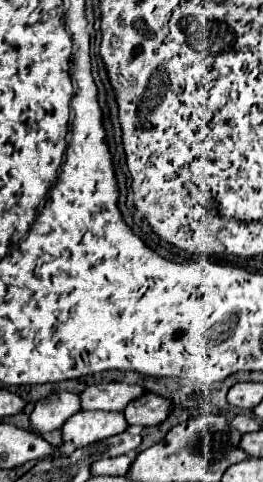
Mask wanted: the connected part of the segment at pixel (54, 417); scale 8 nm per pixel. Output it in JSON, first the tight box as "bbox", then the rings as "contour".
{"bbox":[31,393,81,435],"contour":[[[55,393],[35,403],[35,409],[31,413],[31,425],[39,435],[43,435],[47,431],[59,429],[71,415],[79,411],[81,401],[77,393]]]}

